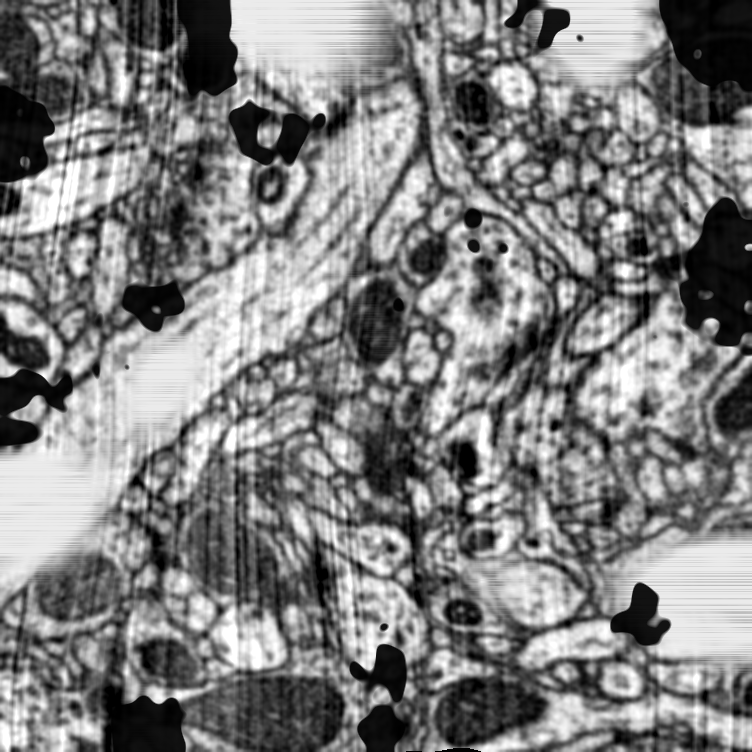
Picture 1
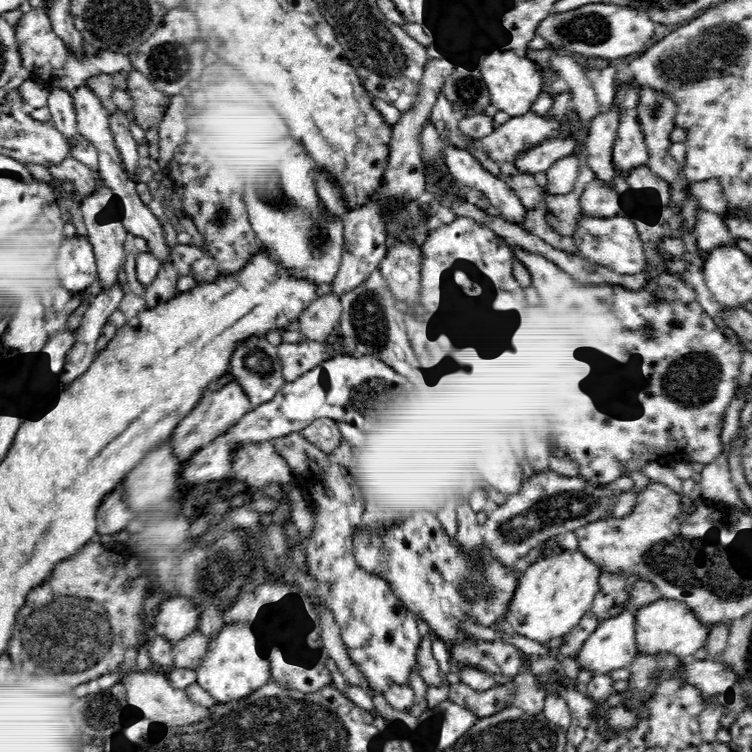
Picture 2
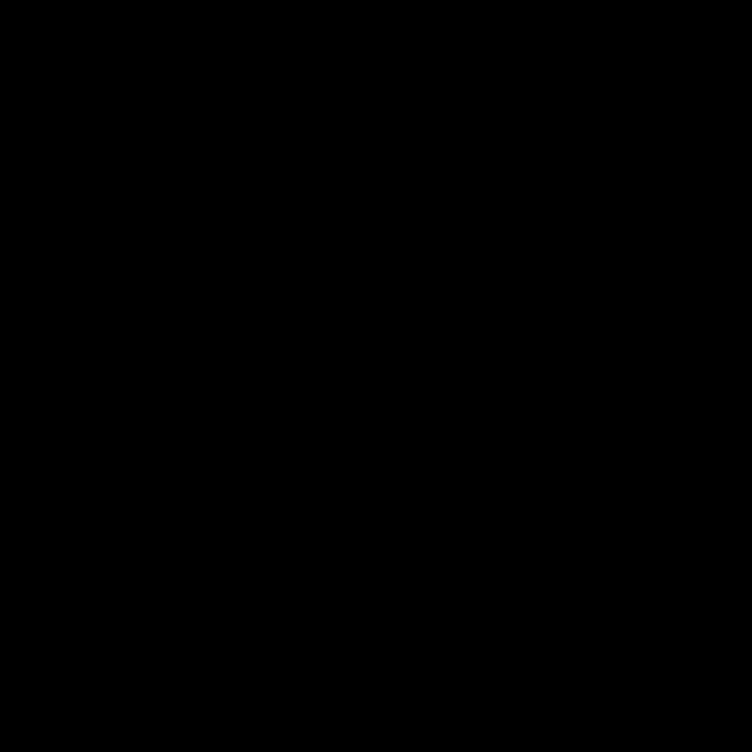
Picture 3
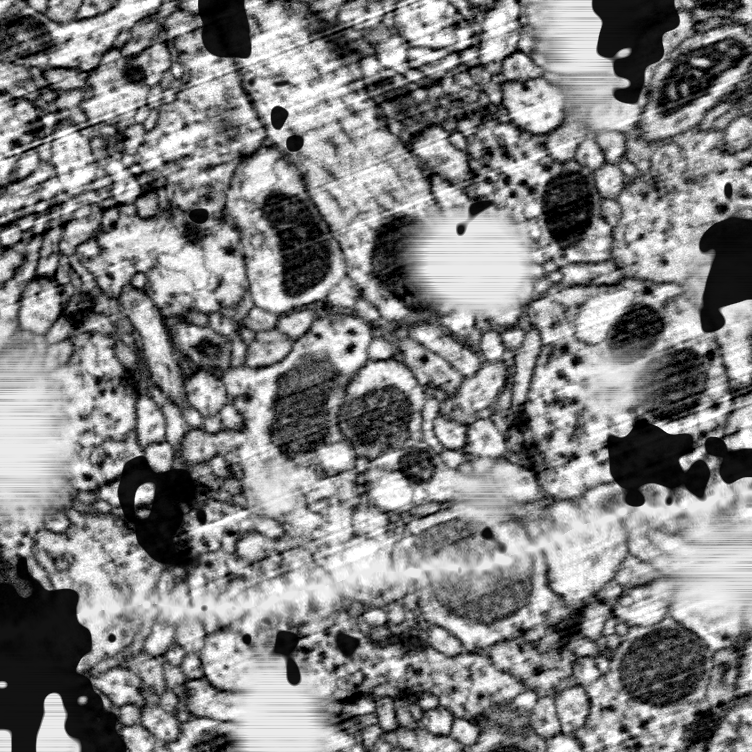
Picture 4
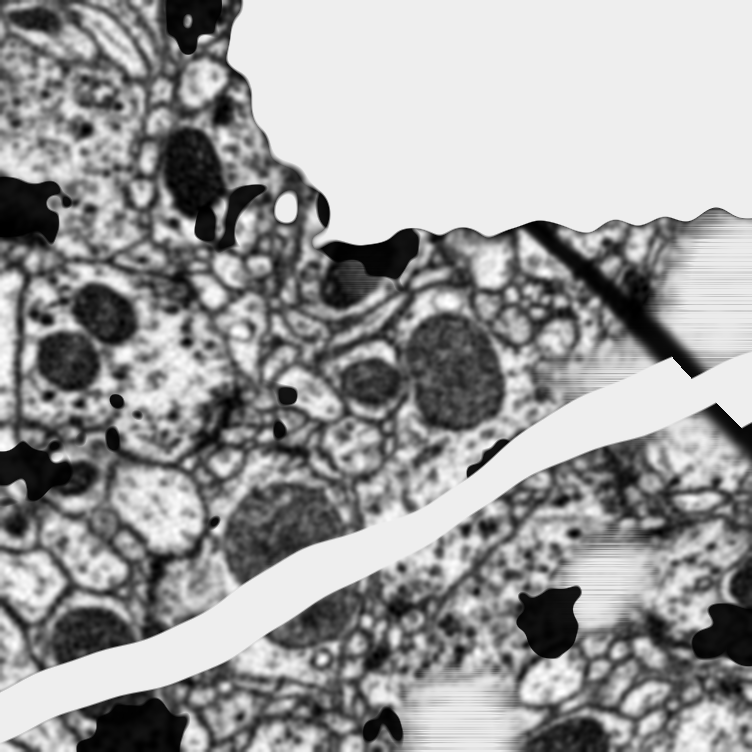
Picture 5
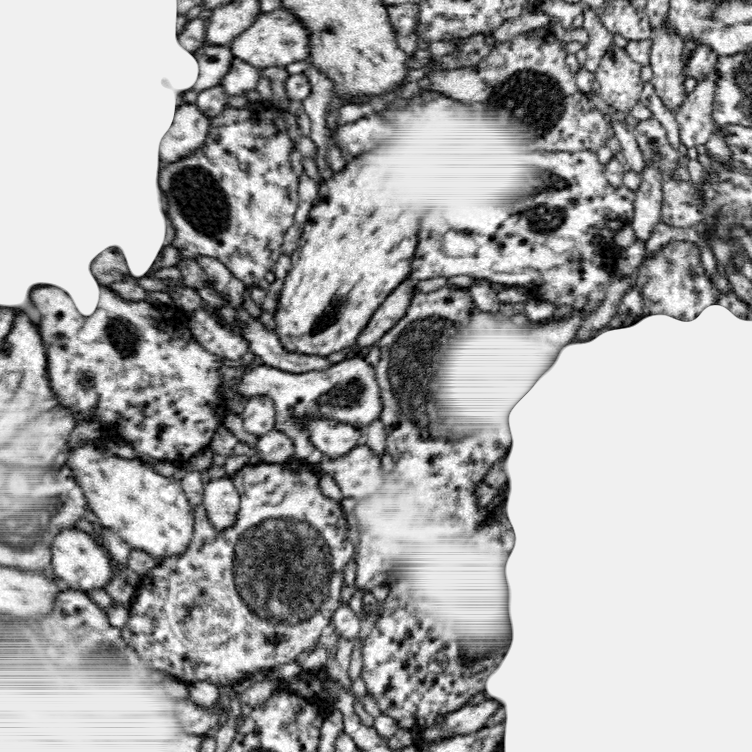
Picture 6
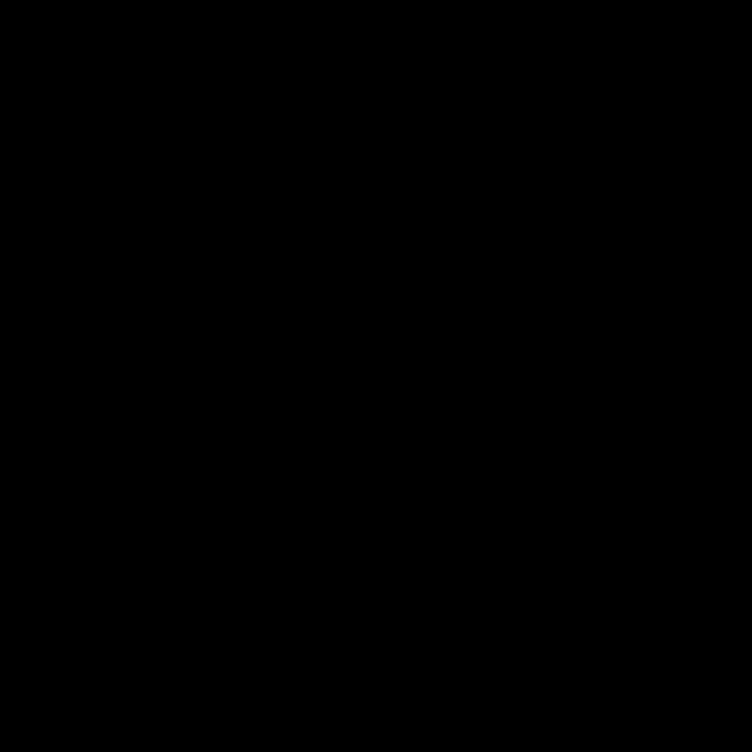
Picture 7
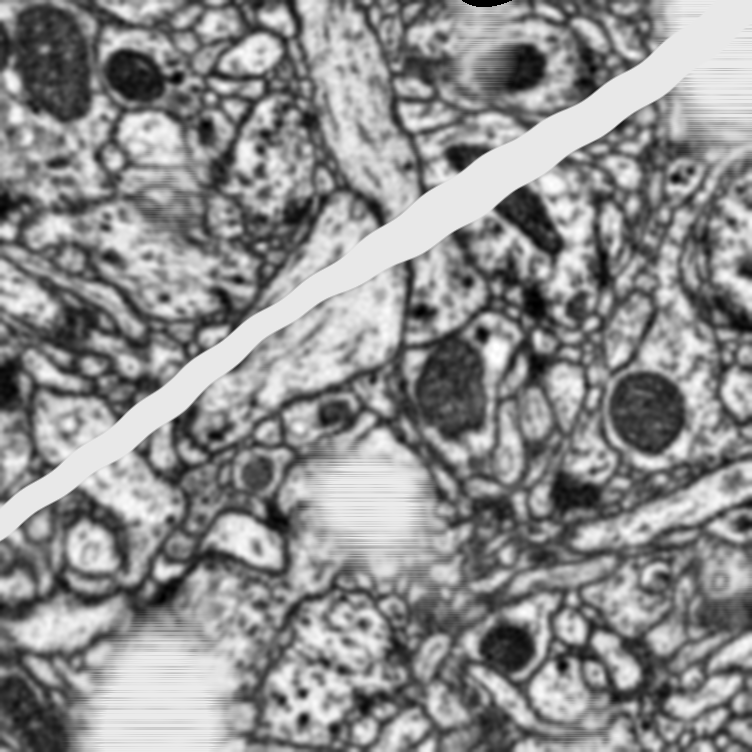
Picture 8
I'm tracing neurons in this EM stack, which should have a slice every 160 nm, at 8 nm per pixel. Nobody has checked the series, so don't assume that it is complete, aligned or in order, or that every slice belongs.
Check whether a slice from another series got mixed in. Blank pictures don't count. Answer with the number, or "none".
none

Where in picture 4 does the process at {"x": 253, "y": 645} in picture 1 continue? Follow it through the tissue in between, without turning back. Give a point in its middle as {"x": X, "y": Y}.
{"x": 229, "y": 660}

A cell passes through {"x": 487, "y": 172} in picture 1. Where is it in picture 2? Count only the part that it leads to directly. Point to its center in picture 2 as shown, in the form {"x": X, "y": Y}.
{"x": 527, "y": 129}

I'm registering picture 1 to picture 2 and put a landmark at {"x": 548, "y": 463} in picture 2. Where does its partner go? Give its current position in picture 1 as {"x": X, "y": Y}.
{"x": 543, "y": 474}

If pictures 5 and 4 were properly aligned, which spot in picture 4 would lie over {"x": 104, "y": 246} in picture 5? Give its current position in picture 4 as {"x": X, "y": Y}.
{"x": 641, "y": 269}

